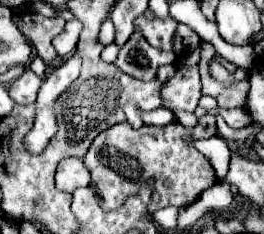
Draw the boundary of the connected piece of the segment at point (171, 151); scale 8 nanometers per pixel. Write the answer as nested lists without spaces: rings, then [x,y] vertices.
[[[204,115],[192,131],[182,127],[178,121],[172,121],[164,127],[142,125],[140,129],[132,129],[128,123],[118,123],[102,131],[84,155],[84,165],[92,175],[90,187],[98,193],[102,209],[120,209],[126,197],[136,195],[140,185],[144,183],[152,183],[152,199],[148,205],[148,213],[154,213],[166,205],[192,205],[204,189],[212,187],[216,183],[214,167],[210,165],[208,157],[184,145],[182,135],[186,133],[194,137],[212,137],[216,133],[216,119]]]

